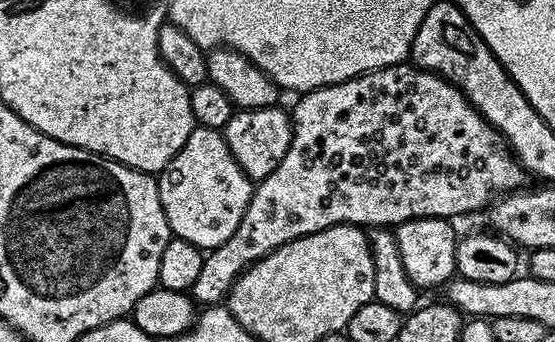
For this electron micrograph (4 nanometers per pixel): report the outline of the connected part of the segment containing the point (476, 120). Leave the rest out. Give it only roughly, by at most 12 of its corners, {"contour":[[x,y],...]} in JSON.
{"contour":[[410,62],[302,93],[189,289],[338,224],[456,218],[528,173]]}

